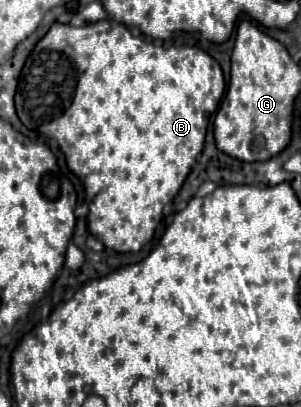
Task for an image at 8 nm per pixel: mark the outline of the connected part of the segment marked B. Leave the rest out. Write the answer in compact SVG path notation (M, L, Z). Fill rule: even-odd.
M98 21L98 23L84 25L84 27L54 23L50 27L50 31L38 41L38 45L30 53L30 57L26 59L22 75L20 75L18 91L16 91L16 113L18 113L20 121L28 129L38 131L50 139L56 139L60 143L62 153L66 155L66 163L68 163L70 171L84 183L86 201L90 207L90 213L88 213L90 233L98 241L102 241L108 249L114 249L120 253L138 253L154 237L154 231L156 231L158 223L162 221L164 205L170 203L178 195L182 183L186 181L192 165L196 163L196 159L204 147L204 137L206 137L206 129L208 129L206 113L218 109L220 100L226 91L226 82L220 65L202 49L185 45L163 46L164 41L159 39L153 40L153 44L142 41L140 37L134 37L122 23L116 23L116 21Z

